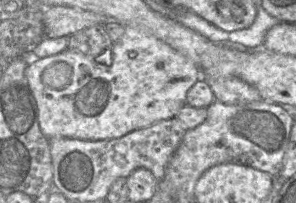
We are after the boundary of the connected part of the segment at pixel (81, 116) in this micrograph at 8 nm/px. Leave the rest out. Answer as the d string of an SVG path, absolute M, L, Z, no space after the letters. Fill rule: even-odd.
M125 26L124 35L111 49L93 58L79 50L66 49L43 58L32 58L25 75L36 100L41 132L48 139L54 137L97 141L120 138L134 130L177 116L186 105L189 89L198 81L200 68L186 55L175 50L153 35L133 26ZM65 62L72 68L70 83L62 89L53 89L42 82L42 73L50 65Z

